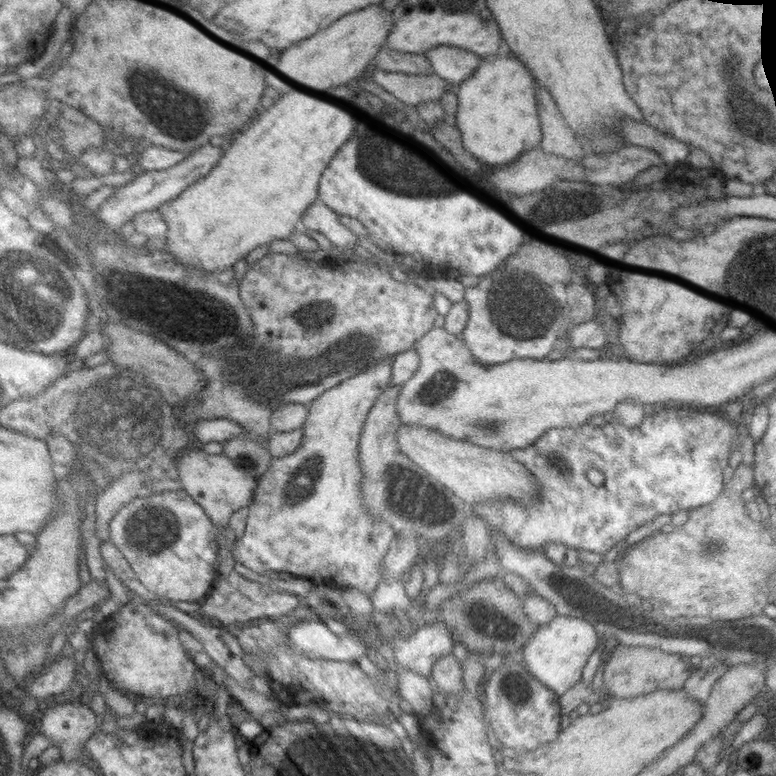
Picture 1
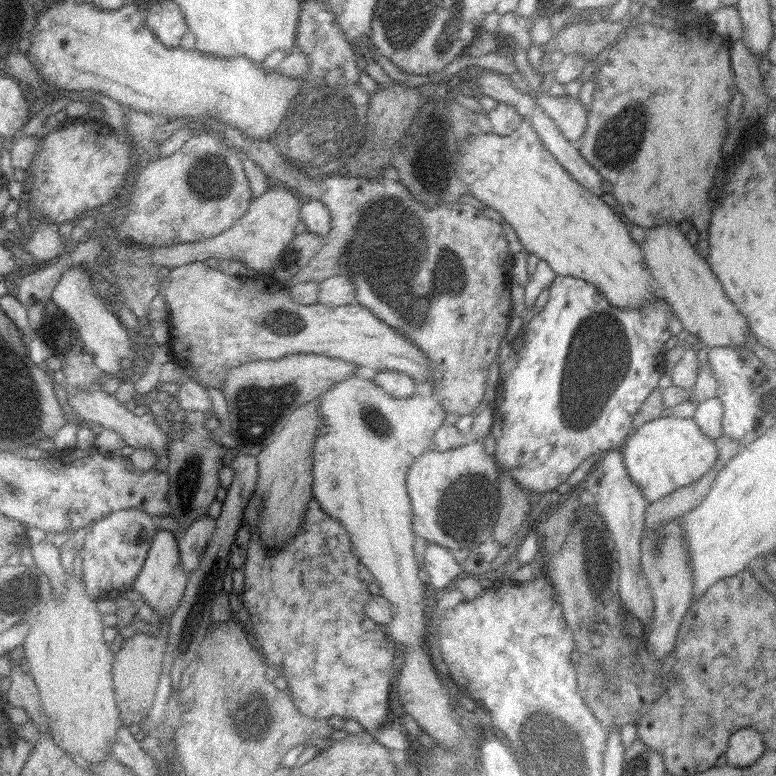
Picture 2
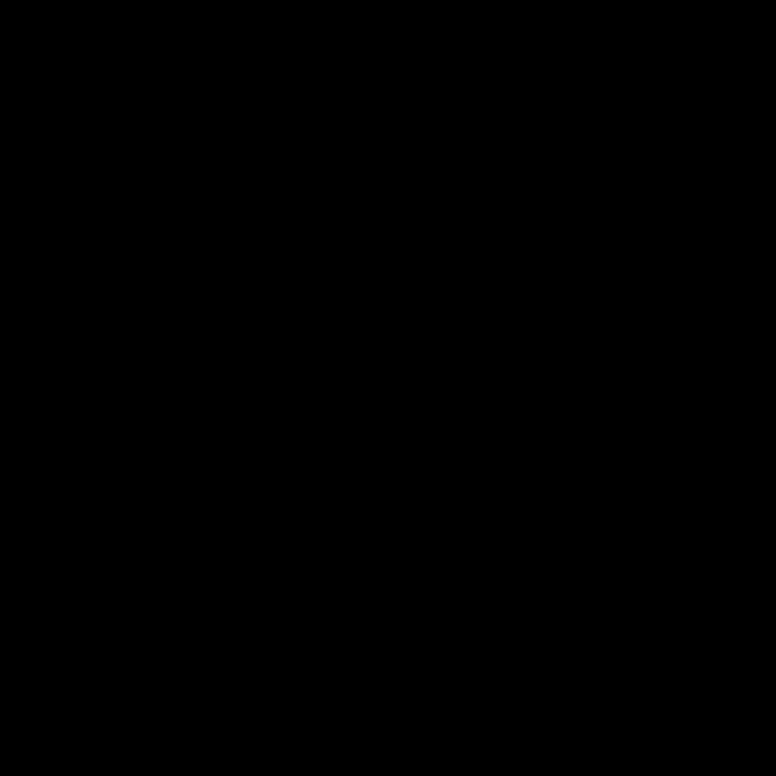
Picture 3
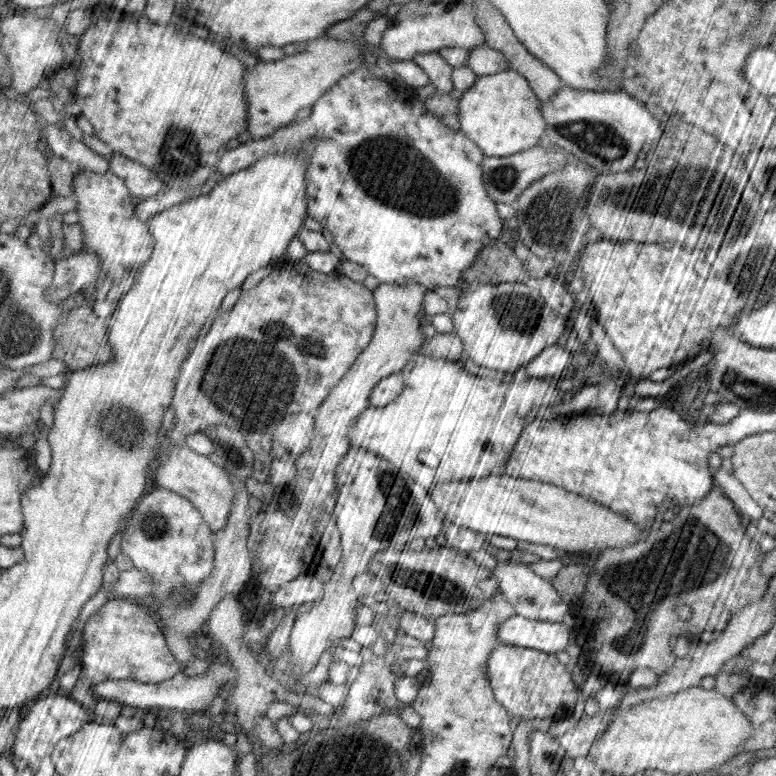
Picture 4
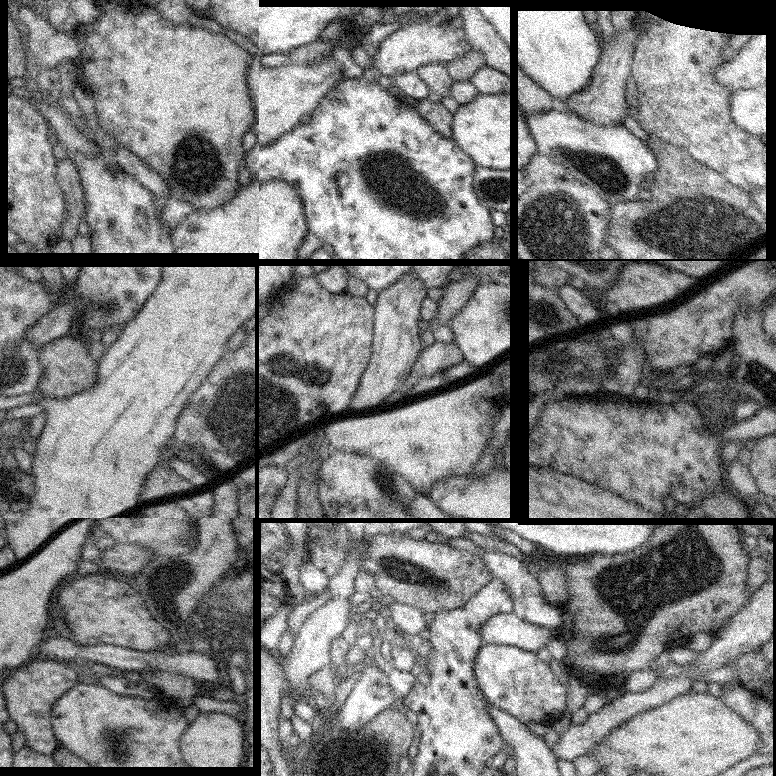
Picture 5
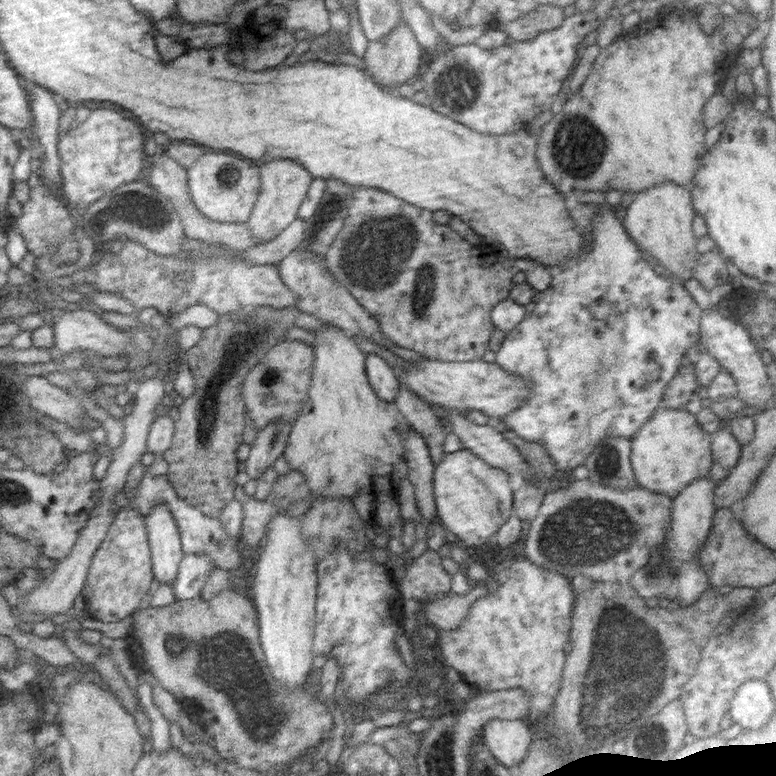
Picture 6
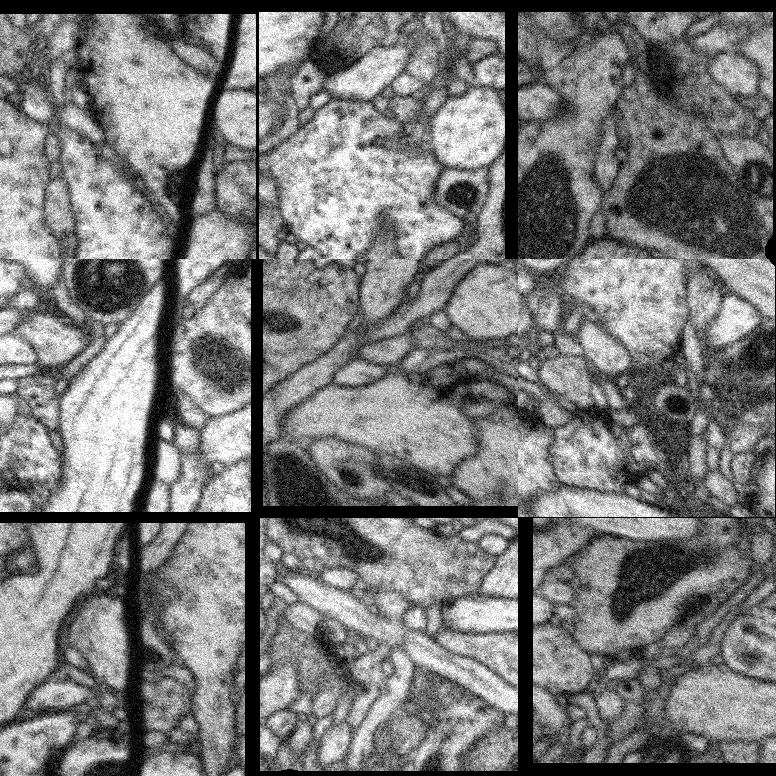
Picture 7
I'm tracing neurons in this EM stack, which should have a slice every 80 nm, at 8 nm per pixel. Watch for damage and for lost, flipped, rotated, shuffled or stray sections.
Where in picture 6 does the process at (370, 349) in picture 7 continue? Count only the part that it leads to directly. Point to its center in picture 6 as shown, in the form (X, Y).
(416, 410)

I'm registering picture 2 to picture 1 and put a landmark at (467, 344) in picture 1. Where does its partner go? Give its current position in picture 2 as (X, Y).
(424, 451)

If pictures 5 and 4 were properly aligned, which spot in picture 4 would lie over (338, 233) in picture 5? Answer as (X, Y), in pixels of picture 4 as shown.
(334, 218)

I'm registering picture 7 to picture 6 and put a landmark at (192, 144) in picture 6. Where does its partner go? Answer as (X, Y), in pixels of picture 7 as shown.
(120, 551)

